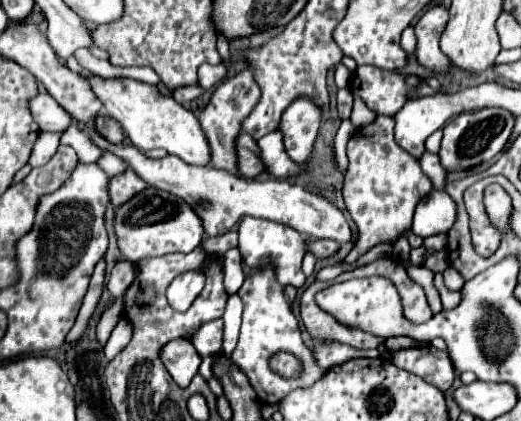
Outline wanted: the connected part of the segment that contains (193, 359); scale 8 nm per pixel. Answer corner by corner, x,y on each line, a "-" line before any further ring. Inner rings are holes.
175,339
169,341
163,349
161,349
161,361
167,367
167,371
171,373
173,381
179,387
187,387
189,381
195,377
201,357
197,353
197,349
193,347
193,343
189,339

